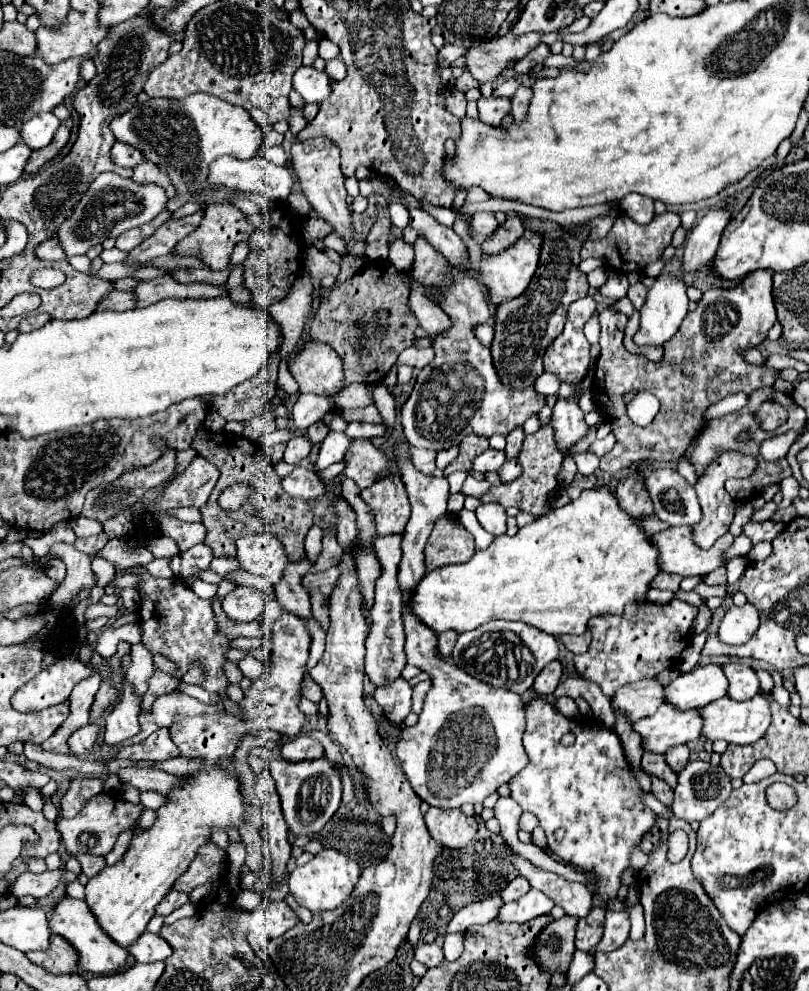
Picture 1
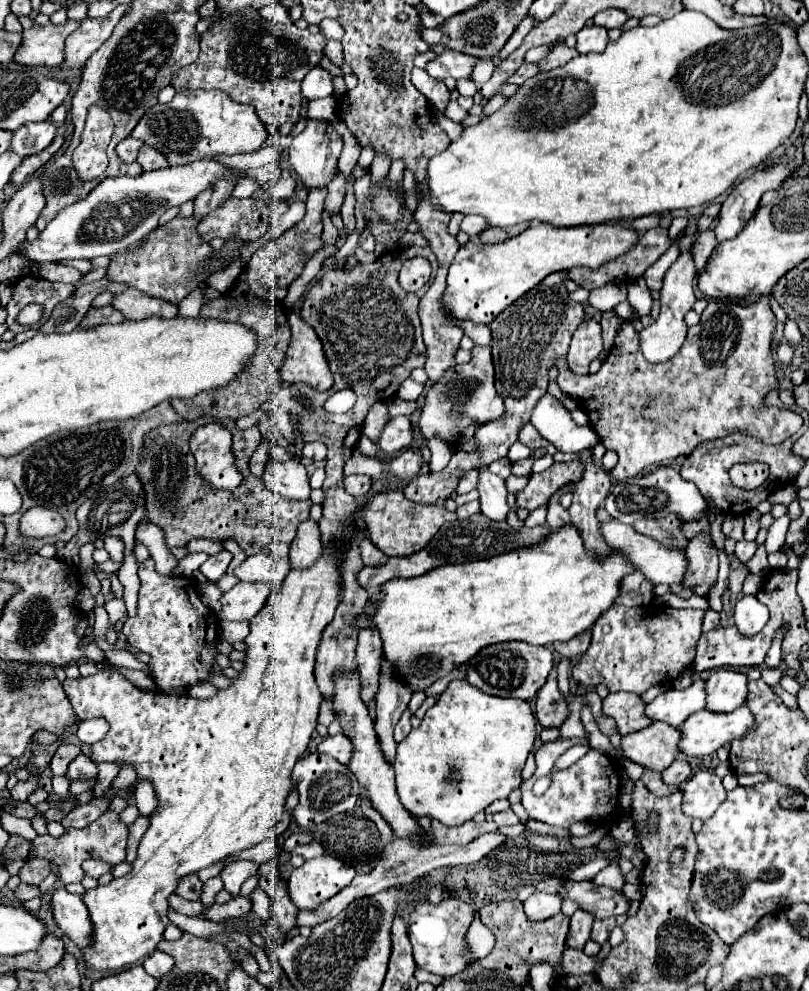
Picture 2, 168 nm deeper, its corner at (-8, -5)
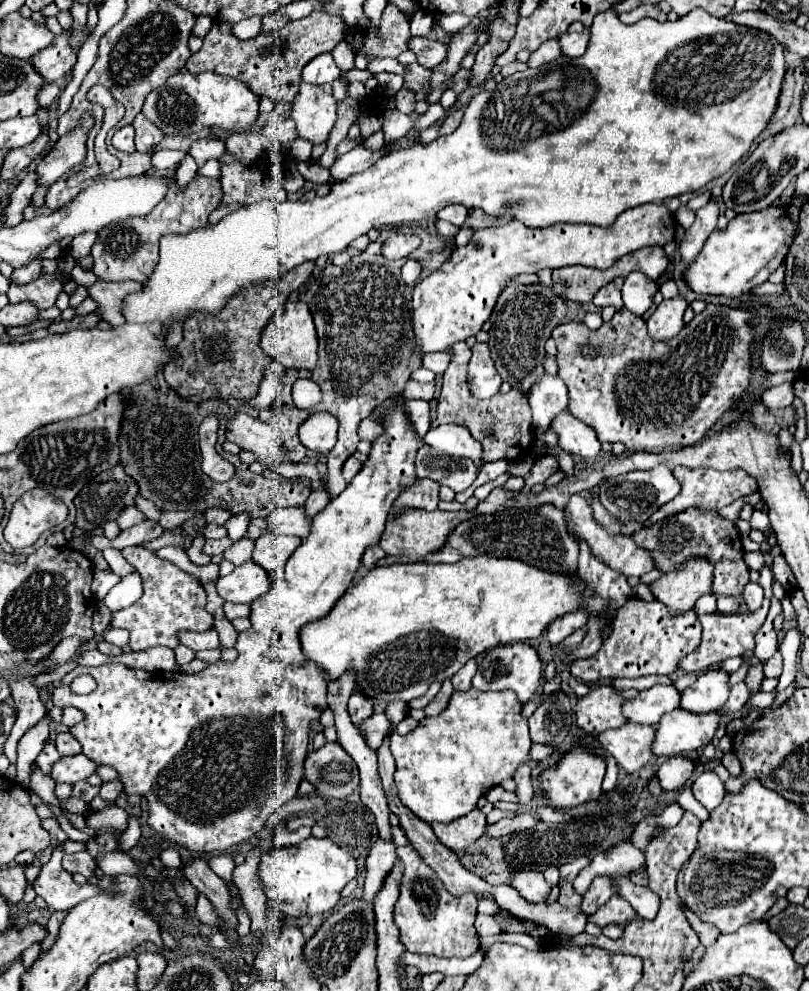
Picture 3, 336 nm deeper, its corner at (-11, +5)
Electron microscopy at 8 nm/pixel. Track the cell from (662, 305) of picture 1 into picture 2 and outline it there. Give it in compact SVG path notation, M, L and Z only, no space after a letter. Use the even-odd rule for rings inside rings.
M686 251L686 253L682 253L676 259L676 263L670 265L670 269L664 275L664 285L660 289L660 303L662 303L660 315L658 315L658 319L652 325L644 327L642 333L640 333L640 347L642 347L644 357L650 363L662 363L662 361L672 359L678 353L678 349L682 347L684 339L686 339L688 325L684 323L684 315L696 303L696 295L694 295L694 273L696 273L694 261L690 259L690 251Z

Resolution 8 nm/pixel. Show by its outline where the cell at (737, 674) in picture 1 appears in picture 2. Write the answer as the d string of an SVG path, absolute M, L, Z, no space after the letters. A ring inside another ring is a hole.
M716 669L708 675L708 711L734 711L748 697L748 677L730 669Z

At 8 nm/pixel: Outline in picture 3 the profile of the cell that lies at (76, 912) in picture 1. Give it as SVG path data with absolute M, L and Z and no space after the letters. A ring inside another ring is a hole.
M53 849L53 855L49 863L41 869L39 877L31 883L35 893L47 901L51 909L67 911L81 903L83 899L89 899L91 895L99 895L101 889L97 885L77 885L71 875L61 867L61 849Z

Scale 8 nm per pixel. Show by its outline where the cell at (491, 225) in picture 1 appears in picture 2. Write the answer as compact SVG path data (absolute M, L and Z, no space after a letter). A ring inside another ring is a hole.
M466 215L460 225L460 229L466 231L470 237L478 237L484 231L484 227L488 227L488 221L482 219L480 215Z

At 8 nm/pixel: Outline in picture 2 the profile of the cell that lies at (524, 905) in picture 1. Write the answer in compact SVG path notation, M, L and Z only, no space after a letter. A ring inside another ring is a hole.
M536 891L524 901L524 911L526 911L528 919L544 921L544 919L550 919L550 917L558 915L560 905L562 905L562 899L558 895Z

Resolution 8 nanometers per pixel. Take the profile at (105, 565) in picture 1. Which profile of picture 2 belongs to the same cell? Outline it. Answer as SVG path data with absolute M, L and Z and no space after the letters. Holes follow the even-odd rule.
M104 539L104 549L110 553L112 561L124 561L124 543L120 543L120 539Z

